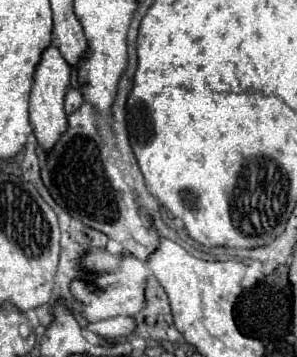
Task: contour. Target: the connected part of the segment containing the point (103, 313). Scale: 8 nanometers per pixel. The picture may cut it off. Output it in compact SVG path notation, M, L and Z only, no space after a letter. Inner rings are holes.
M93 248L81 258L81 268L97 272L95 284L87 284L81 280L71 282L71 292L79 302L83 302L83 306L85 306L83 316L89 322L107 320L113 316L135 316L143 308L143 304L145 304L145 298L143 298L145 278L151 274L151 270L147 268L145 262L141 262L133 256L111 254L107 250ZM95 288L101 288L101 294L95 294Z

